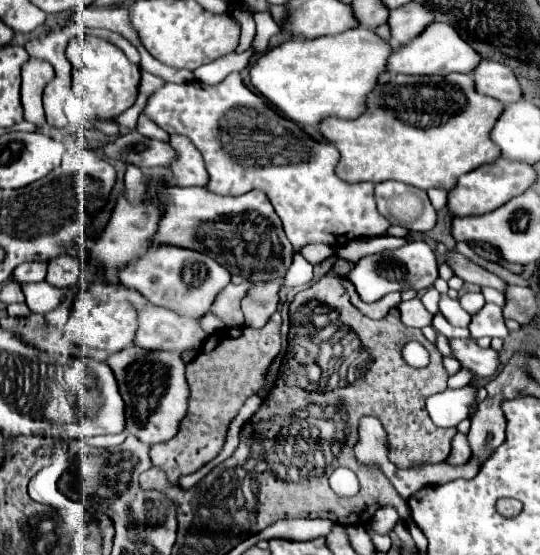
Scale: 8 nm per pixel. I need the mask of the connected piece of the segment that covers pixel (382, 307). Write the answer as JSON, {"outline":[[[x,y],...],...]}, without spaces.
{"outline":[[[345,280],[343,286],[345,286],[345,290],[349,292],[353,306],[357,306],[357,308],[359,308],[365,316],[369,316],[369,318],[383,318],[393,306],[399,306],[399,302],[401,302],[401,292],[391,292],[391,294],[385,294],[381,300],[367,304],[367,302],[363,302],[363,300],[359,298],[359,294],[355,292],[355,286],[353,286],[351,282]]]}

